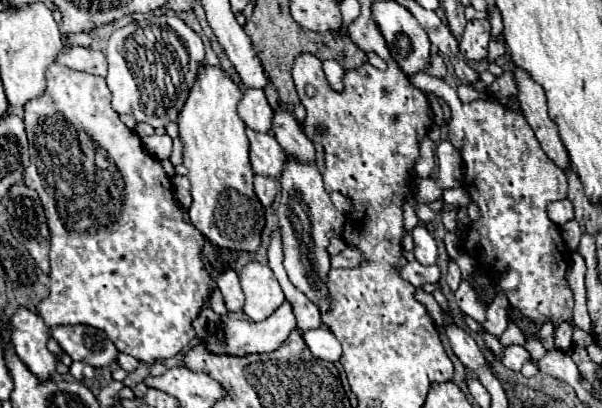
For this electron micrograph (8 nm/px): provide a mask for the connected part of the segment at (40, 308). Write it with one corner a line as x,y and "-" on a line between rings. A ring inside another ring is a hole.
52,64
46,70
46,80
48,80
48,88
46,94
38,100
30,100
24,108
24,124
26,124
26,134
28,134
28,152
30,152
30,164
24,168
24,184
32,190
38,192
44,212
46,212
46,222
50,228
50,294
36,306
36,314
44,320
44,324
48,328
56,328
60,324
88,324
94,328
100,328
106,332
106,336
116,344
118,352
130,354
134,358
138,358
140,362
152,364
152,362
160,362
166,358
176,356
194,336
194,328
192,328
192,320
198,316
204,296
212,290
212,280
204,268
204,260
202,260
202,244
204,244
204,236
192,226
184,222
182,210
176,204
174,198
174,188
172,188
172,180
170,176
164,172
160,160
152,158
146,148
142,146
138,134
134,130
130,130
126,124
120,122
118,114
114,112
114,108
110,106
110,90
104,82
102,76
94,76
94,74
86,74
86,72
74,72
66,66
60,64
-
80,132
90,132
90,136
94,134
94,152
86,152
80,146

